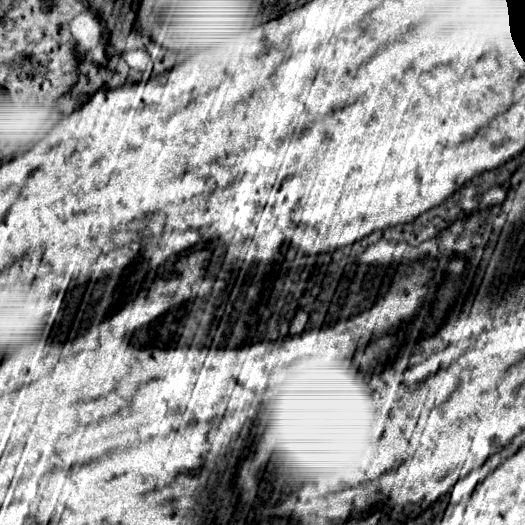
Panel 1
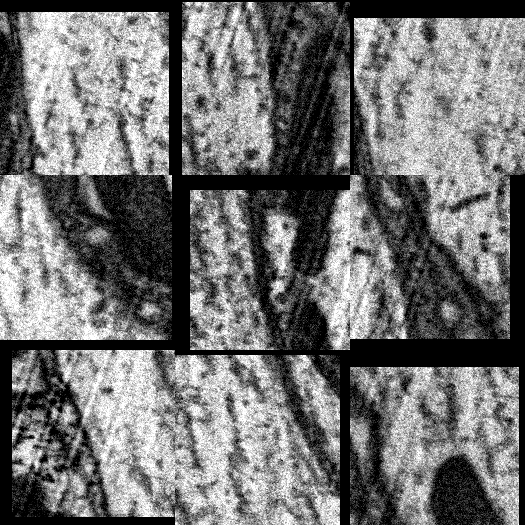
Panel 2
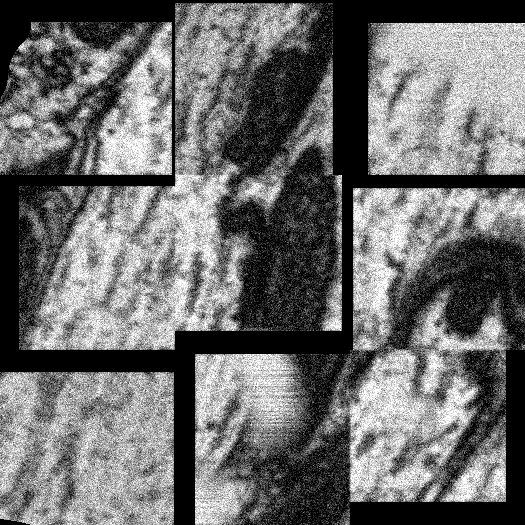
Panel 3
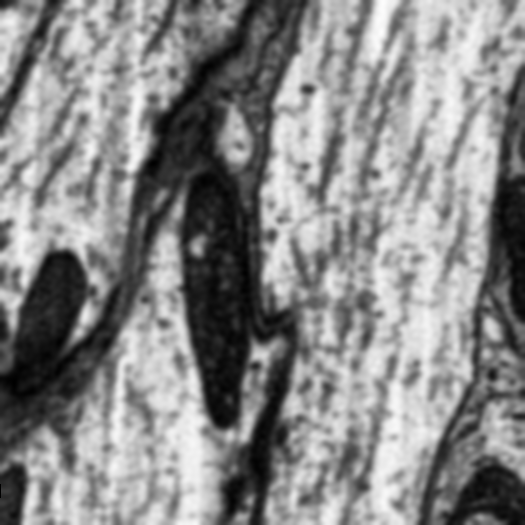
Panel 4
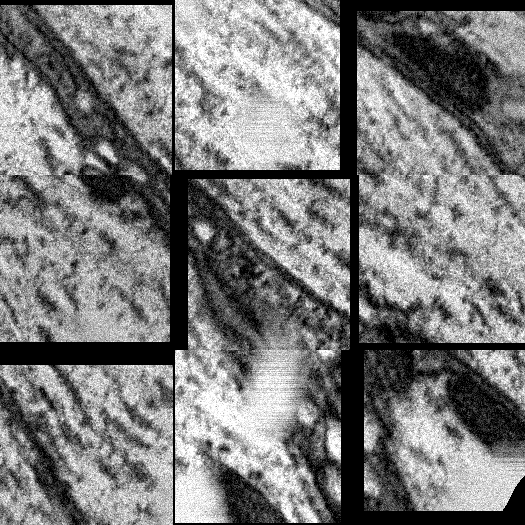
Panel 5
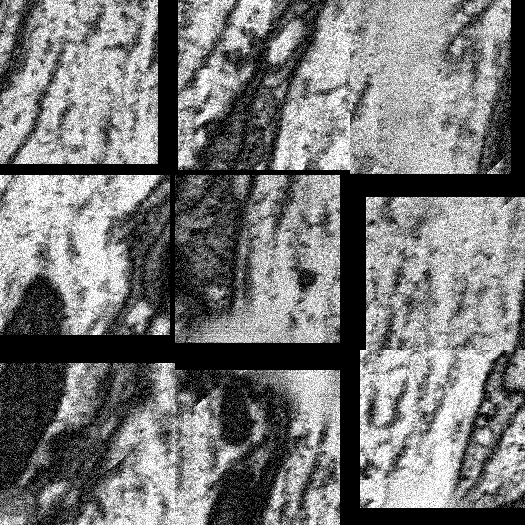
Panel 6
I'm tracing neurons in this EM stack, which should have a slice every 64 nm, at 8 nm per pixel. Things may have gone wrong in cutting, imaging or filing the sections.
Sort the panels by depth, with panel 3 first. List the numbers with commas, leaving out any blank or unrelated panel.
3, 1, 4, 2, 6, 5

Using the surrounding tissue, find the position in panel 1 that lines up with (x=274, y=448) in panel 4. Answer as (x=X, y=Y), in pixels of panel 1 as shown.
(x=79, y=299)

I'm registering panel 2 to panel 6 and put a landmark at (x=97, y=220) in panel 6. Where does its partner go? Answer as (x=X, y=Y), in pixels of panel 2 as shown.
(x=400, y=416)

